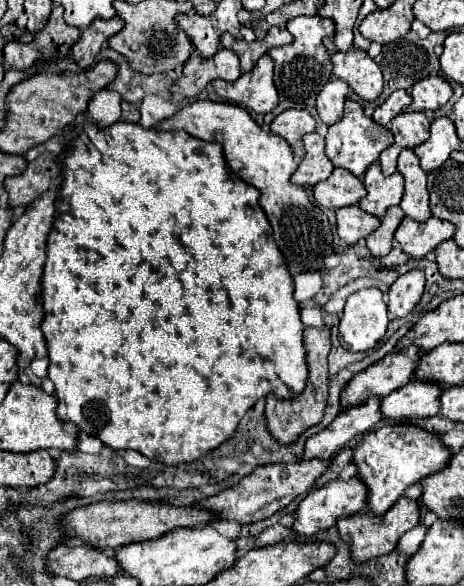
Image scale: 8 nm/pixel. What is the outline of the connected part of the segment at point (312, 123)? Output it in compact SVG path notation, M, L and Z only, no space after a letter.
M284 110L270 124L270 130L274 134L288 140L288 144L292 146L294 156L296 156L298 162L304 158L302 136L308 134L308 132L314 132L314 128L316 128L316 120L306 110Z

